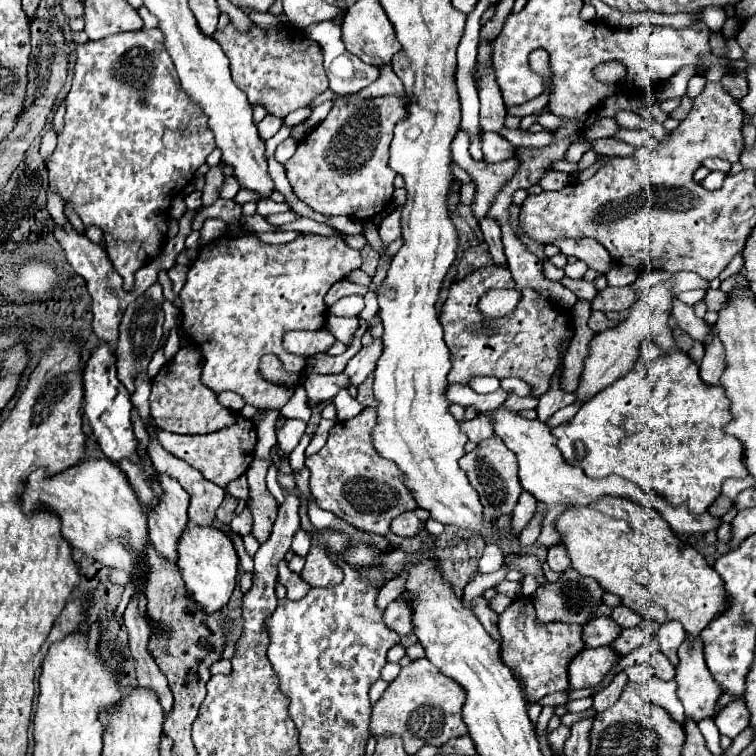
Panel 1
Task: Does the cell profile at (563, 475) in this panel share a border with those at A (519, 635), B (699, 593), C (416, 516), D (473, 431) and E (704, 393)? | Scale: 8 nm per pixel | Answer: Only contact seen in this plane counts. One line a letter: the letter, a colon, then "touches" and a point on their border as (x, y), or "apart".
A: apart
B: touches (633, 501)
C: apart
D: touches (492, 423)
E: touches (621, 477)

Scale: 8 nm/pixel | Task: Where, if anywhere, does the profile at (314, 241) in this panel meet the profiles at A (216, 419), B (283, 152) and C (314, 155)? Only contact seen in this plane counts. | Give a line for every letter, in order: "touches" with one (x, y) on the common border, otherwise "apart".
A: touches (201, 368)
B: apart
C: apart

